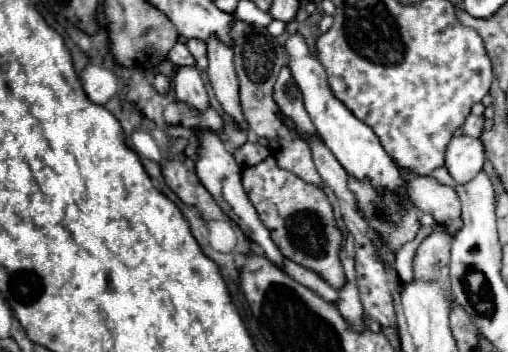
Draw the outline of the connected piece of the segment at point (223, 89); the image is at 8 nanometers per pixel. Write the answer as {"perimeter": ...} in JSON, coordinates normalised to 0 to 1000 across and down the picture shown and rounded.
{"perimeter":[[[409,105],[406,128],[409,128],[409,173],[413,173],[409,213],[421,264],[433,298],[441,304],[441,315],[453,321],[453,332],[461,332],[472,361],[484,361],[476,304],[469,287],[469,219],[461,202],[457,139],[445,122],[429,116],[429,105]]]}

